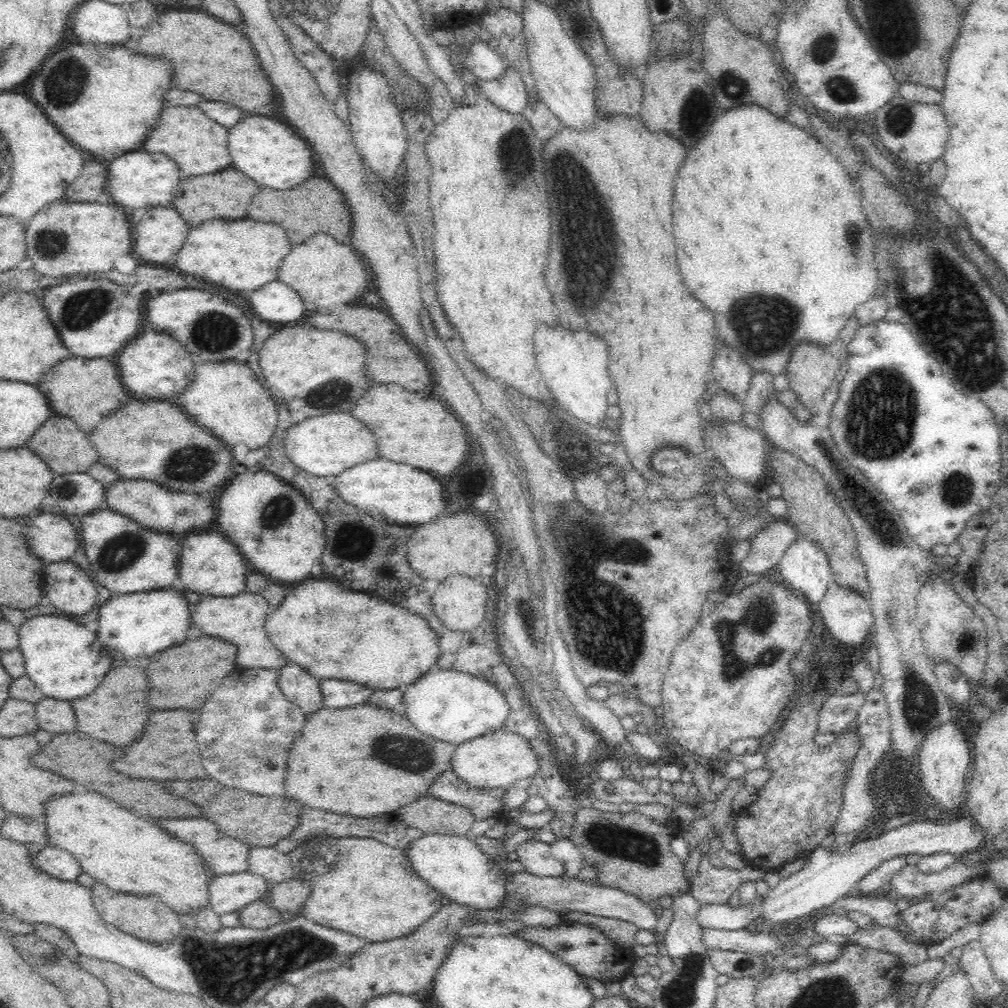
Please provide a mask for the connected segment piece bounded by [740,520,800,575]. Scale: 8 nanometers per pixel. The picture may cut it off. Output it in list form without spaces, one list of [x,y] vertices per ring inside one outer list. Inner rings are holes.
[[[776,520],[766,530],[756,533],[748,557],[740,567],[752,575],[766,574],[788,552],[788,548],[800,536],[798,530],[788,521]]]

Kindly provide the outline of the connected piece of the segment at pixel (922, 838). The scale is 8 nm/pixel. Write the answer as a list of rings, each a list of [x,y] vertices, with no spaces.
[[[970,817],[950,821],[912,820],[908,824],[885,831],[880,838],[854,842],[850,849],[841,849],[838,853],[826,851],[821,845],[817,846],[808,852],[807,863],[803,868],[788,878],[781,879],[774,889],[768,891],[766,898],[758,897],[753,907],[732,907],[728,903],[701,905],[696,920],[701,927],[718,930],[740,930],[752,924],[758,916],[770,923],[788,925],[794,918],[816,914],[820,908],[834,905],[839,898],[855,893],[859,880],[884,860],[908,854],[926,856],[939,852],[970,855],[974,848],[982,844],[992,846],[990,837]]]

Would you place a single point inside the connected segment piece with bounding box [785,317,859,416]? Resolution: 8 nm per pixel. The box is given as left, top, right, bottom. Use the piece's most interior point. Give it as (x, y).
(814, 372)

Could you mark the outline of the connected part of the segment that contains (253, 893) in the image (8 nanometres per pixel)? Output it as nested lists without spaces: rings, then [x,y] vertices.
[[[248,870],[232,874],[213,875],[208,880],[208,906],[219,915],[234,914],[250,902],[263,900],[269,888],[270,884],[264,877],[252,874]]]

